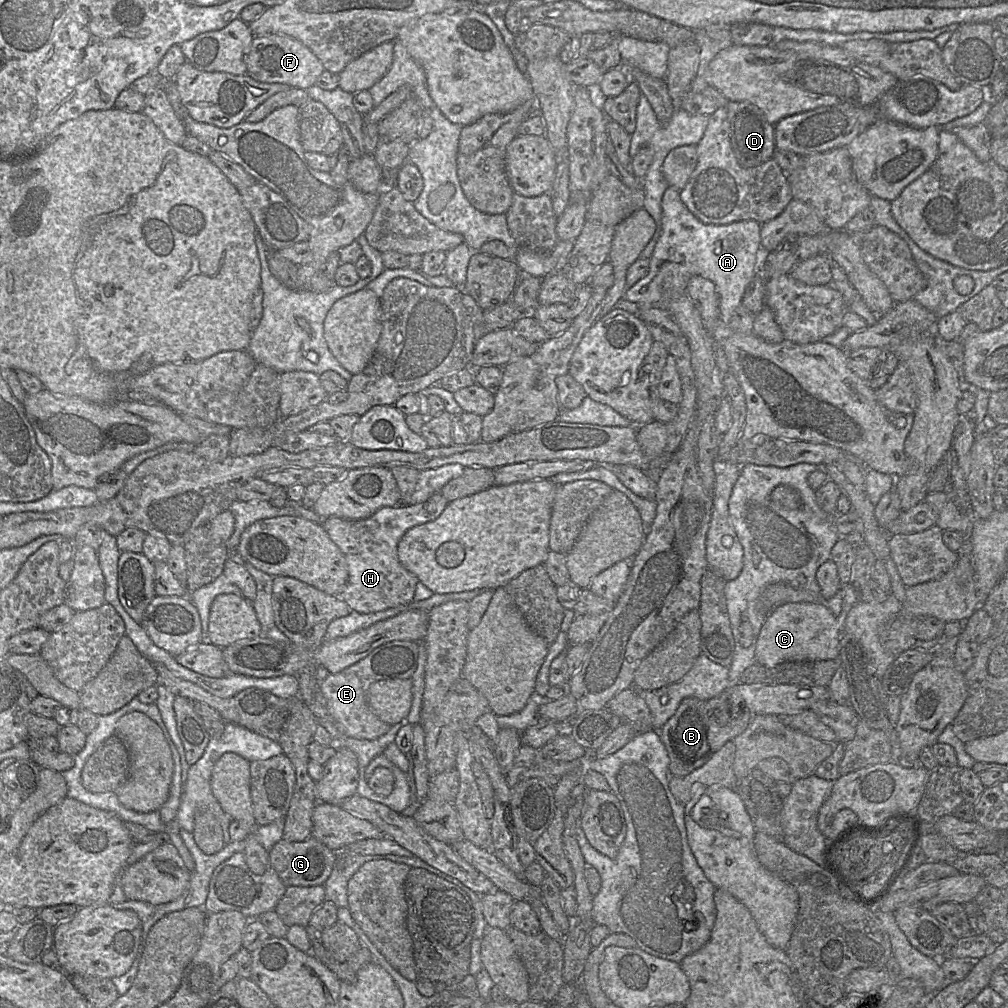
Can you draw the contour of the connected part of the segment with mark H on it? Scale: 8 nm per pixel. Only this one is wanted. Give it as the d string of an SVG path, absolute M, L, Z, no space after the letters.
M441 492L435 493L425 502L416 505L383 507L362 520L339 517L323 518L321 523L331 540L345 556L349 579L340 598L353 611L362 614L374 613L414 601L419 579L399 561L398 544L411 528L437 519L449 502Z

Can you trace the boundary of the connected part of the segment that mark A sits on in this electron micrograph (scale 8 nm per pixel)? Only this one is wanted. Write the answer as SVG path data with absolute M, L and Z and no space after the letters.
M669 187L664 192L661 207L661 235L649 258L649 271L625 290L623 298L643 308L668 310L673 300L686 294L691 277L701 276L714 283L719 297L719 319L729 324L759 268L763 252L761 224L754 220L723 225L704 224L685 206L680 190L675 187Z

